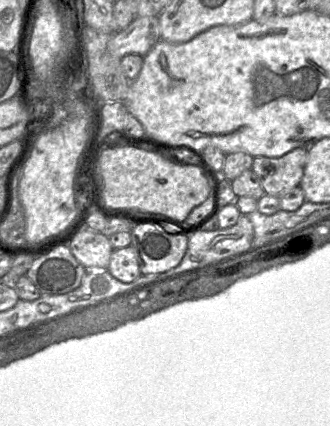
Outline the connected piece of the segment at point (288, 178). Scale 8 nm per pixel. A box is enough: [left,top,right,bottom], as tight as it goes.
[252,147,309,197]

